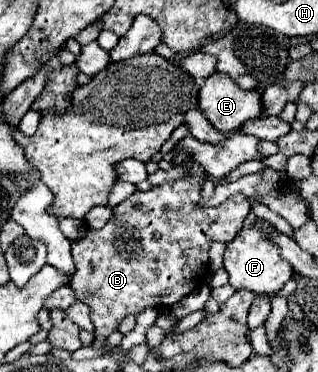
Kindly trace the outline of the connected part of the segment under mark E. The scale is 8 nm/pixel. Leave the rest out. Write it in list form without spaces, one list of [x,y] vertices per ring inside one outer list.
[[[212,73],[204,79],[198,95],[198,107],[222,133],[236,131],[244,121],[262,117],[260,93],[246,93],[222,73]]]

